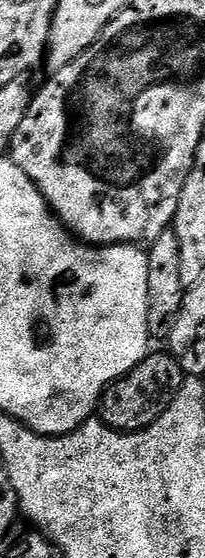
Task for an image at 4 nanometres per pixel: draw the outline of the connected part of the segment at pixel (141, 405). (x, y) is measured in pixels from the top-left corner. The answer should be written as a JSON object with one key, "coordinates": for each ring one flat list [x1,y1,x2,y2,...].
{"coordinates":[[150,351,143,358,143,362,139,362,139,366,135,366,114,384,105,387,99,405,99,418,107,427,114,428,117,432,142,432,159,419,167,406,171,406,182,383,183,373,179,362,175,362,175,358,168,351]]}

